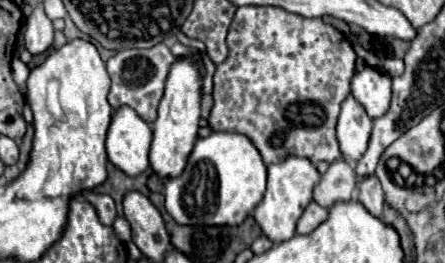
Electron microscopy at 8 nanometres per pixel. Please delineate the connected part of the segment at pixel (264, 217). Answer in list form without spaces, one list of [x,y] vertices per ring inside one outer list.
[[[291,155],[275,165],[269,165],[267,175],[269,175],[267,191],[265,191],[265,197],[261,199],[261,203],[253,209],[253,217],[257,219],[259,227],[271,241],[281,243],[295,235],[295,223],[297,223],[299,215],[303,213],[303,209],[307,207],[307,203],[311,201],[311,191],[313,191],[315,183],[319,183],[319,171],[315,169],[315,165],[309,159]]]

